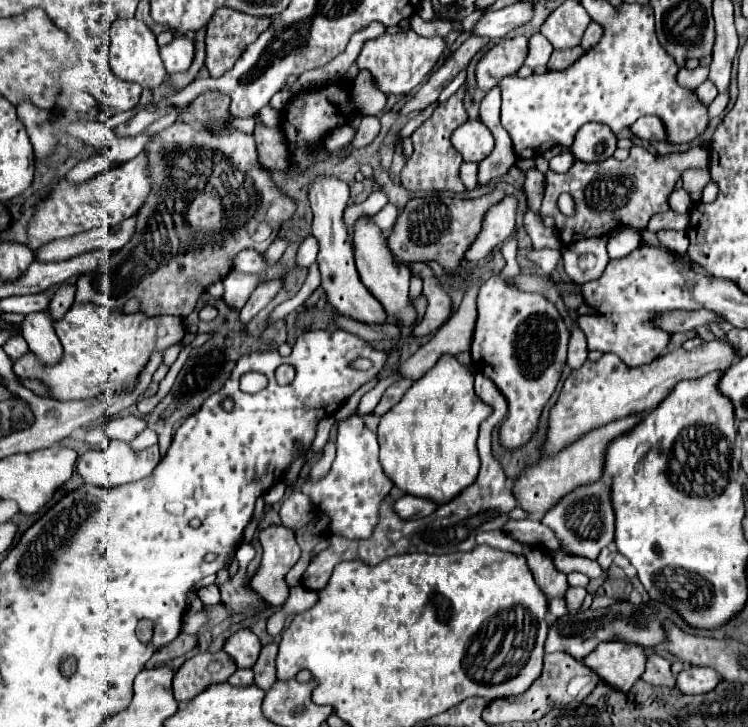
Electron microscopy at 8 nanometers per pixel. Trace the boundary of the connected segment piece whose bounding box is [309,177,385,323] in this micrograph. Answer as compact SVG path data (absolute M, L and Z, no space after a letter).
M323 177L317 179L309 189L309 201L313 209L313 223L311 231L313 237L319 241L319 255L317 265L321 271L321 287L329 295L329 303L343 315L349 315L351 319L365 321L365 323L385 323L385 311L383 305L369 293L369 289L361 283L359 273L355 269L353 251L351 251L351 239L343 221L343 211L347 207L349 199L349 187L345 181L337 177Z

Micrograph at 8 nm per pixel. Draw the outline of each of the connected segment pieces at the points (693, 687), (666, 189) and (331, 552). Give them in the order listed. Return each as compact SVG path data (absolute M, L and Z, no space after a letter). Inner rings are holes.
M689 667L677 675L677 687L679 691L687 695L699 695L699 693L713 691L719 681L721 681L719 673L711 667Z
M635 145L631 147L629 161L621 163L615 157L603 161L603 163L583 163L575 161L573 167L567 173L545 173L545 195L541 213L551 215L557 223L557 231L561 235L561 241L565 245L575 243L583 237L601 237L609 235L611 231L631 225L643 229L651 215L669 211L667 195L673 193L677 179L681 177L683 169L687 167L701 167L701 161L707 161L709 155L701 147L691 147L681 153L667 153L667 155L651 155L647 149ZM561 193L573 195L577 203L575 217L565 217L557 209L557 197Z
M483 373L475 375L475 393L493 407L493 415L481 423L479 441L477 441L481 469L479 469L479 475L473 481L473 485L463 489L455 499L441 505L437 511L433 511L429 517L423 517L423 519L401 519L395 513L391 499L385 497L379 507L379 523L375 525L373 535L369 539L347 539L343 535L329 535L329 547L325 551L317 553L311 559L307 571L303 573L303 581L301 581L303 587L307 587L311 591L319 591L329 581L333 567L347 559L363 559L365 563L375 565L375 563L383 561L385 557L401 555L401 553L447 555L447 553L471 551L475 547L477 533L503 529L507 525L509 513L517 507L517 499L511 493L511 489L507 487L507 479L505 479L501 465L491 455L491 433L493 433L495 425L507 417L509 403L503 397L503 393L495 387L495 383L491 383L491 379L485 377Z

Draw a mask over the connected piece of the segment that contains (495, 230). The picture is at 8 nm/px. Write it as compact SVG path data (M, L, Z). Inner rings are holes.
M505 195L503 201L499 201L485 213L481 233L475 239L473 247L465 253L465 257L469 261L481 261L483 257L487 257L495 247L499 247L505 239L511 237L515 217L517 217L517 197Z

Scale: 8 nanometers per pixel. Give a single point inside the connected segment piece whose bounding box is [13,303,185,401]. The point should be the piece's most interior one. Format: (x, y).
(105, 350)

